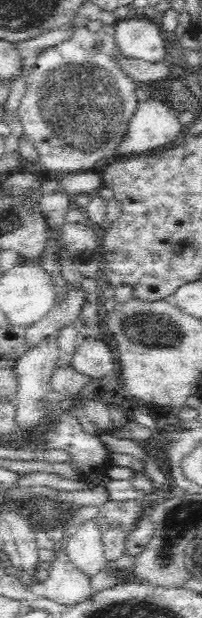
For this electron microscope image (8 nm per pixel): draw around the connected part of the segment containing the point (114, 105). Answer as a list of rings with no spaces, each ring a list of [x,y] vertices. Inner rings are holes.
[[[116,24],[104,25],[103,28],[98,30],[90,30],[86,25],[78,26],[72,32],[72,36],[68,40],[62,40],[58,42],[56,46],[51,48],[46,48],[36,60],[34,60],[34,67],[28,80],[26,80],[26,86],[24,87],[24,92],[22,93],[20,102],[17,106],[17,115],[20,124],[24,129],[24,138],[29,139],[35,146],[39,154],[39,165],[37,167],[44,175],[61,175],[65,173],[75,173],[78,171],[92,171],[99,168],[99,162],[102,158],[111,157],[118,155],[118,150],[120,150],[120,144],[123,144],[124,138],[127,136],[127,131],[129,125],[131,124],[132,118],[135,116],[137,109],[137,102],[139,101],[139,93],[141,84],[136,82],[136,79],[132,77],[128,72],[125,72],[121,62],[119,61],[119,56],[123,56],[119,51],[119,46],[115,42],[115,31]],[[95,41],[100,41],[100,46],[97,50],[94,50]]]

